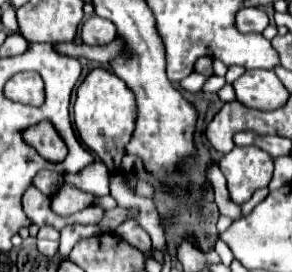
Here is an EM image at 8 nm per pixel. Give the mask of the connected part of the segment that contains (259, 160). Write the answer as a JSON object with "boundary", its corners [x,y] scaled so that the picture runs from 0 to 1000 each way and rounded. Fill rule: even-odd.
{"boundary":[[[880,537],[798,544],[750,588],[777,654],[784,728],[805,750],[846,743],[873,699],[908,691],[935,647],[935,581]]]}

